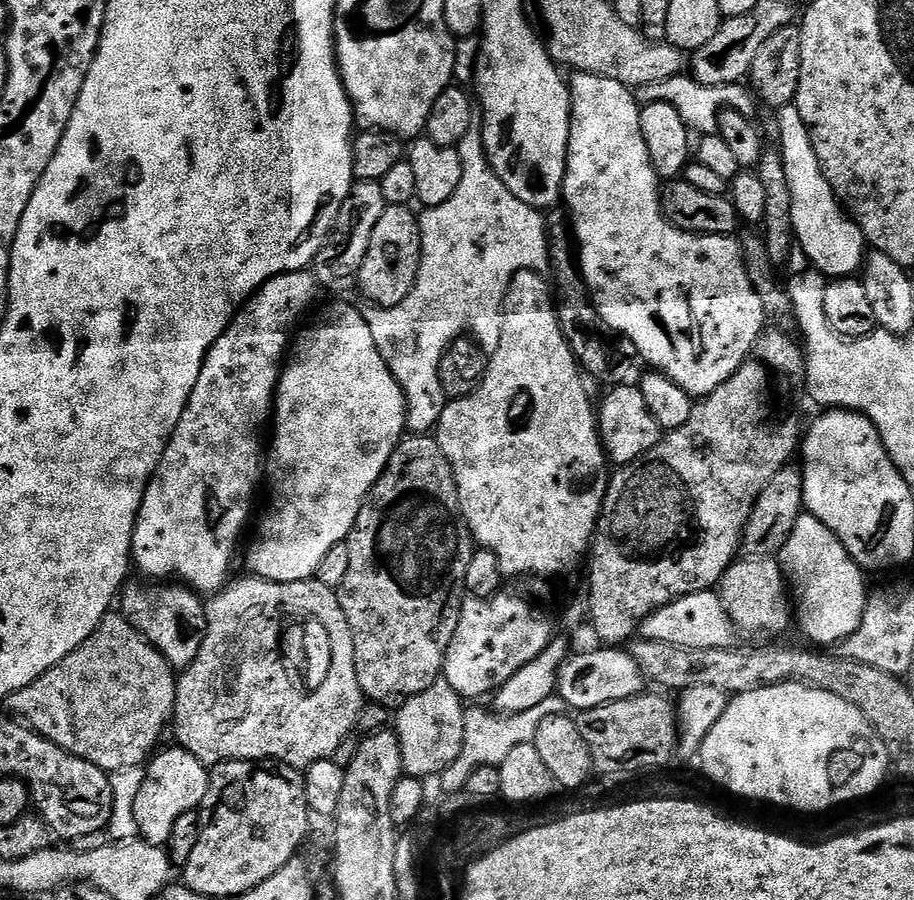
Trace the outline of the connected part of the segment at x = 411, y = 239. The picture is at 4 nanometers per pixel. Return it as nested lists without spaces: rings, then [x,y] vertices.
[[[390,206],[378,218],[374,234],[370,234],[370,250],[366,250],[366,262],[358,281],[359,291],[364,291],[364,300],[382,308],[398,306],[406,294],[416,284],[416,275],[420,265],[420,221],[417,213],[408,206]]]

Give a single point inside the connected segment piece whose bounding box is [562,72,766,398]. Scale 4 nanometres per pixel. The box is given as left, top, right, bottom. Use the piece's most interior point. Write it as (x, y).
(685, 300)

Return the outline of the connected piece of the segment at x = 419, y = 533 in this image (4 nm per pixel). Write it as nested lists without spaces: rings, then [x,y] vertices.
[[[408,434],[401,439],[390,462],[384,467],[383,474],[380,475],[378,482],[364,500],[362,510],[354,522],[346,543],[350,546],[350,567],[338,590],[338,595],[342,614],[346,614],[346,622],[350,622],[350,634],[354,634],[354,666],[357,667],[358,686],[364,692],[365,701],[399,706],[414,694],[422,694],[422,690],[430,690],[430,686],[434,686],[437,680],[441,679],[446,650],[450,646],[450,638],[454,638],[454,630],[458,630],[460,607],[466,599],[464,586],[466,569],[470,566],[470,558],[474,551],[472,532],[468,529],[468,524],[462,515],[452,464],[446,458],[446,454],[442,454],[442,446],[438,446],[435,435]]]

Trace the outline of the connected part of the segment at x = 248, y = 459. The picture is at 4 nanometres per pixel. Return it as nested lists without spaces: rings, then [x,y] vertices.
[[[311,271],[283,272],[280,276],[270,278],[248,299],[248,303],[236,313],[236,317],[230,322],[230,326],[210,346],[210,350],[204,359],[202,374],[198,374],[198,382],[194,382],[194,394],[190,394],[190,402],[186,402],[186,410],[182,410],[182,422],[174,430],[174,434],[168,439],[166,450],[162,454],[160,464],[156,468],[156,473],[152,476],[152,481],[148,483],[146,494],[142,498],[140,507],[140,517],[136,519],[136,529],[132,539],[132,558],[135,567],[140,567],[145,572],[145,577],[156,582],[164,582],[169,578],[175,578],[183,582],[197,594],[215,594],[229,583],[228,575],[232,572],[232,559],[236,556],[236,547],[240,544],[240,535],[244,532],[244,527],[248,524],[248,519],[252,516],[252,499],[256,496],[256,487],[260,484],[260,431],[264,428],[264,423],[269,423],[274,412],[274,401],[276,399],[276,388],[280,385],[280,374],[286,363],[286,357],[290,352],[290,345],[294,340],[294,333],[297,331],[300,319],[308,312],[308,307],[316,300],[318,285],[316,277]]]

